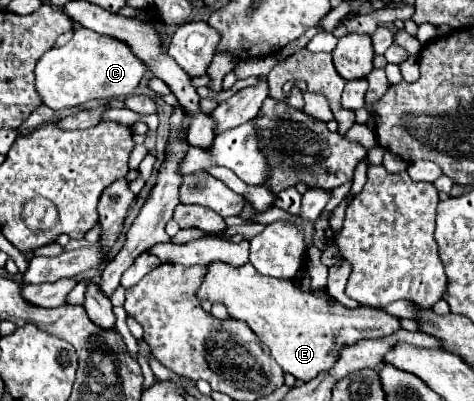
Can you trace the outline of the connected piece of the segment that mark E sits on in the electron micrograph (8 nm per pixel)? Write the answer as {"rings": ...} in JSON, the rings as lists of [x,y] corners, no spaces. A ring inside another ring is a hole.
{"rings":[[[212,261],[206,267],[204,281],[196,295],[200,301],[226,305],[230,317],[244,321],[270,349],[270,357],[282,367],[282,371],[292,373],[304,383],[318,373],[328,371],[346,343],[356,343],[366,337],[386,337],[402,327],[400,317],[382,309],[348,309],[340,303],[326,303],[314,293],[302,293],[288,279],[272,279],[258,273],[252,263],[234,267],[224,261]]]}

